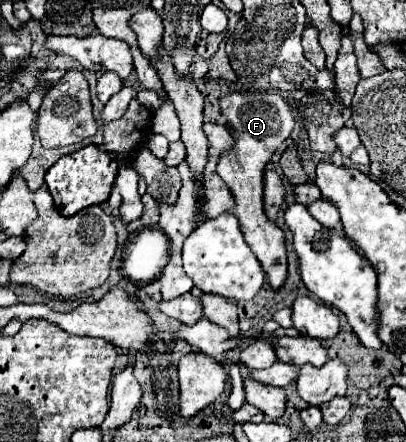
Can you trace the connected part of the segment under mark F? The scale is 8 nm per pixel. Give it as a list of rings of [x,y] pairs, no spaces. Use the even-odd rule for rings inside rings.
[[[247,91],[247,93],[231,93],[221,99],[221,111],[227,117],[229,127],[233,127],[235,147],[227,151],[219,165],[217,173],[227,183],[235,197],[235,217],[241,223],[243,235],[251,251],[263,265],[267,279],[273,289],[279,289],[287,277],[287,251],[283,243],[283,231],[265,219],[263,211],[263,169],[277,147],[289,137],[293,129],[293,115],[287,101],[277,93],[261,93],[261,91]]]

